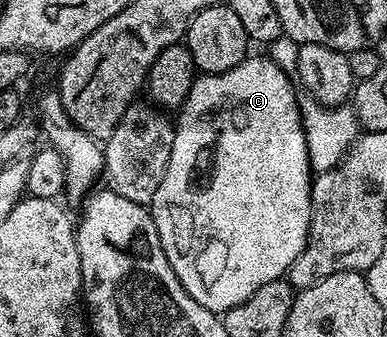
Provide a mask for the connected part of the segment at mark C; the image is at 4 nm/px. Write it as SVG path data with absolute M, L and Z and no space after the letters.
M249 55L241 63L237 63L237 67L224 73L204 73L196 76L193 87L189 87L189 95L183 101L181 112L178 114L179 125L177 121L173 129L175 138L171 144L165 179L161 179L161 187L157 187L157 195L153 195L149 206L151 218L159 232L161 247L165 251L165 259L169 259L169 267L173 267L173 275L177 275L181 287L194 301L201 303L201 307L216 315L222 315L228 309L245 303L245 299L249 299L253 291L265 287L265 283L280 280L295 262L297 255L301 255L307 242L311 226L313 170L307 154L307 140L303 134L303 118L299 115L297 96L295 97L295 91L287 77L288 74L267 55L263 57Z

